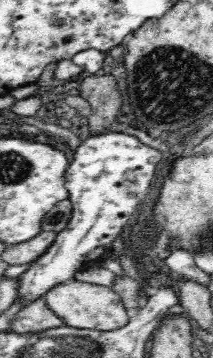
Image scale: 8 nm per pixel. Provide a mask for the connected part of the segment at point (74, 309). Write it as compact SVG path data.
M75 279L66 281L44 293L46 304L63 321L64 325L80 329L112 331L128 325L131 312L124 306L121 297L104 285L82 282Z

